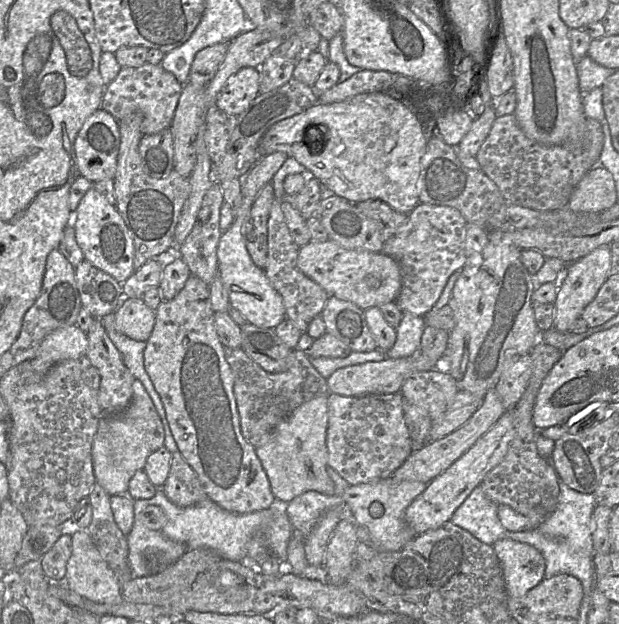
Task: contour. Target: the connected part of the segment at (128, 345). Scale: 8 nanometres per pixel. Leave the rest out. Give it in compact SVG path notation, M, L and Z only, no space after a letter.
M114 312L105 315L101 319L101 322L104 328L106 329L109 338L120 352L124 365L129 369L131 374L136 379L141 381L147 393L151 397L164 426L165 447L172 454L178 452L179 449L172 435L163 402L159 394L155 390L155 387L148 373L145 370L144 350L146 348L147 342L133 340L125 336L124 334L118 332L115 328Z

